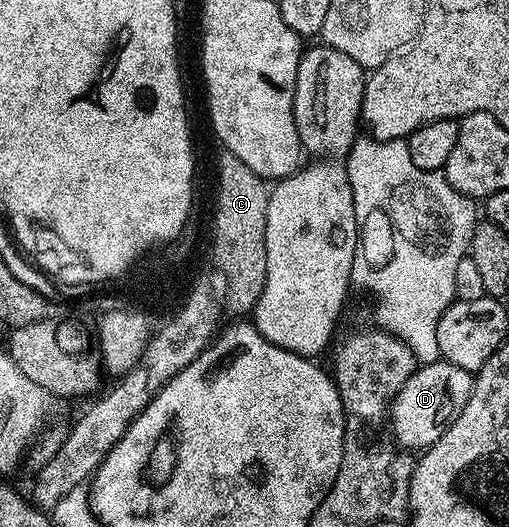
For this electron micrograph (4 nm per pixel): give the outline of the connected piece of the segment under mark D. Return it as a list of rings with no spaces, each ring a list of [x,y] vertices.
[[[442,359],[420,365],[393,397],[391,435],[394,441],[402,449],[424,450],[432,446],[445,433],[459,409],[467,406],[467,398],[471,398],[473,389],[473,377],[474,373]]]

